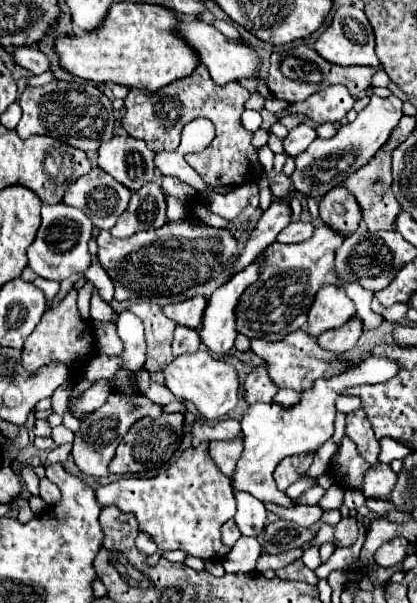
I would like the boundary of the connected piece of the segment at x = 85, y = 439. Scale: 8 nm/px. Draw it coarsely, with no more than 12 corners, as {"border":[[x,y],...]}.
{"border":[[113,389],[75,433],[83,473],[109,475],[119,441],[163,405]]}

